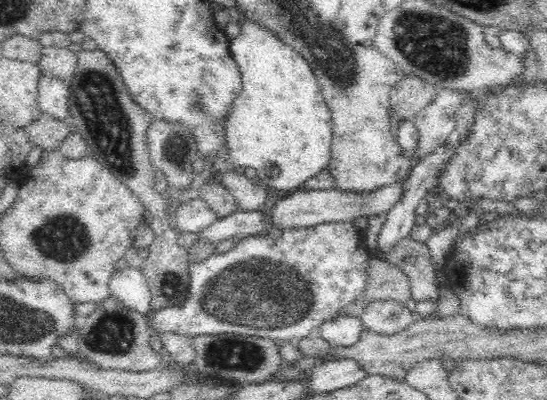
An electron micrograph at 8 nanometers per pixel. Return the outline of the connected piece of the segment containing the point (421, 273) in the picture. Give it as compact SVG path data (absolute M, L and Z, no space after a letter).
M410 236L397 241L389 252L378 257L400 267L411 285L411 304L439 300L439 288L431 253L426 242L417 242Z

